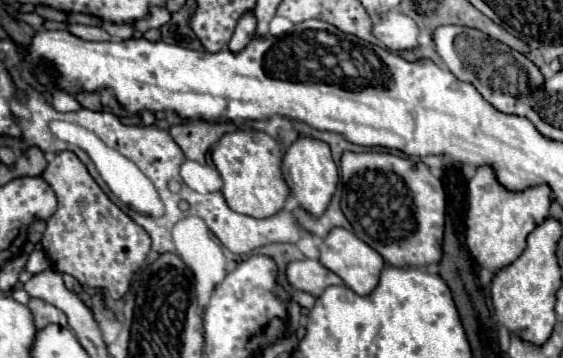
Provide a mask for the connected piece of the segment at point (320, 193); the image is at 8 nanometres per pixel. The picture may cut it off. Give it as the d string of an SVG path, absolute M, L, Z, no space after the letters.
M299 137L285 153L283 177L285 177L285 183L289 185L293 197L299 201L299 207L303 207L313 217L321 217L335 193L335 187L339 181L339 171L337 171L337 165L333 163L327 143L317 141L313 137Z

